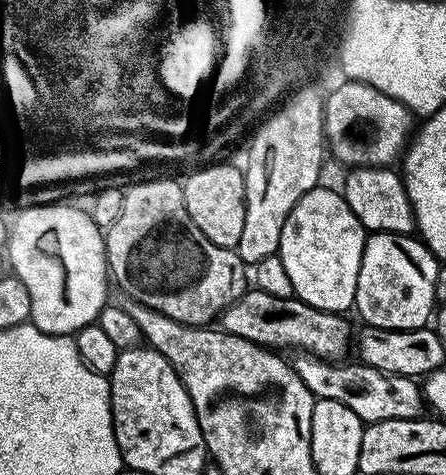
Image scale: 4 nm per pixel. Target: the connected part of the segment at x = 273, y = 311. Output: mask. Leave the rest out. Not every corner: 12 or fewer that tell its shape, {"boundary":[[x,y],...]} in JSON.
{"boundary":[[247,290],[219,328],[270,350],[340,361],[340,312]]}

